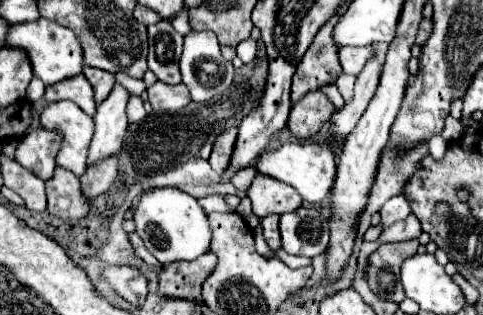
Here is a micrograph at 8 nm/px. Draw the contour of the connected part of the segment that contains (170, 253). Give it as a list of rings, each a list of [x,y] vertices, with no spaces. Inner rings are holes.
[[[165,186],[145,190],[133,212],[133,224],[147,250],[161,264],[169,264],[175,260],[195,260],[209,250],[211,230],[207,224],[207,214],[191,194],[179,188]]]

